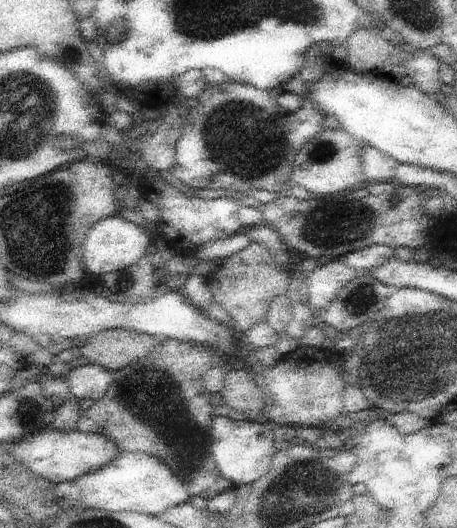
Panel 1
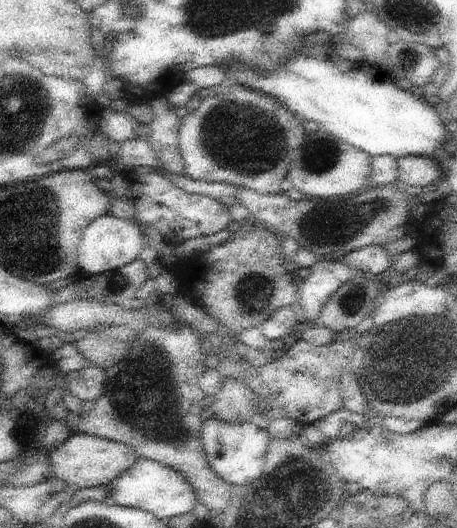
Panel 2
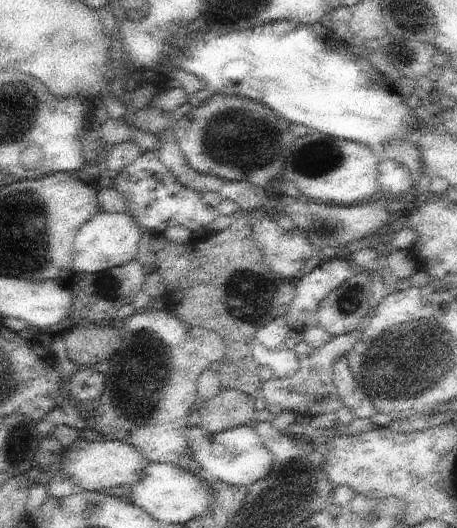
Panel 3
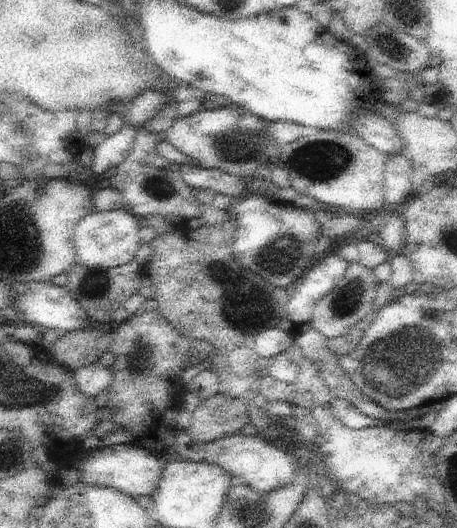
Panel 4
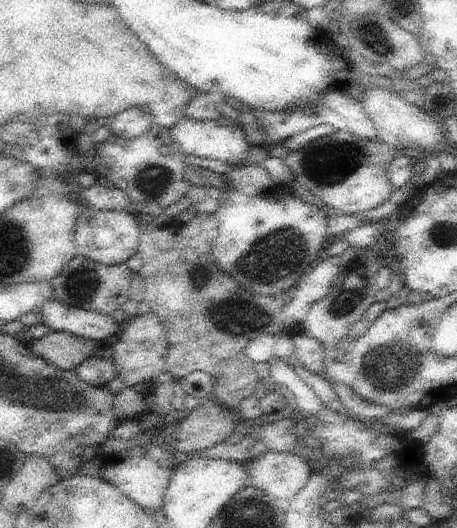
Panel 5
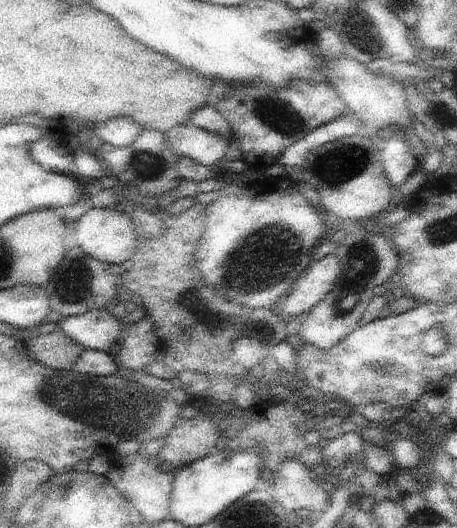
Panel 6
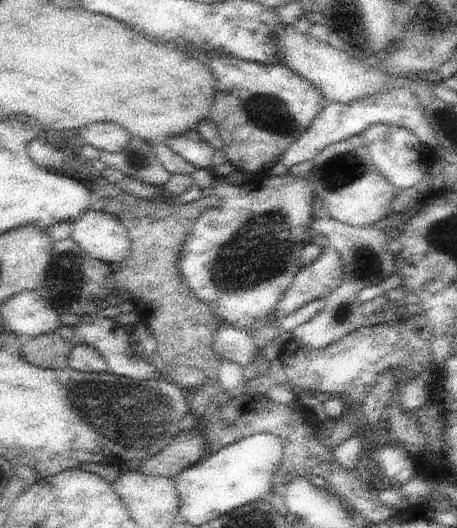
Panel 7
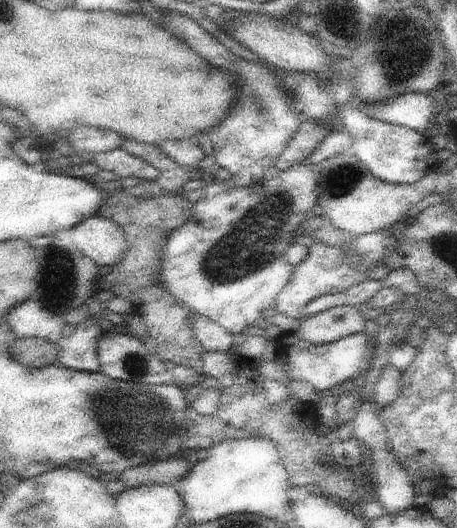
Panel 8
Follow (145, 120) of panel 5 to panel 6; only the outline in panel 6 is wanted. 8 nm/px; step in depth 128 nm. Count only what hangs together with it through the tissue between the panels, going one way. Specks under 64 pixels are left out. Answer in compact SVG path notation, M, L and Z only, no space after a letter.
M116 117L95 123L92 126L94 135L102 142L108 142L116 148L124 148L134 144L135 140L138 140L138 136L144 132L144 126L140 126L130 117Z

